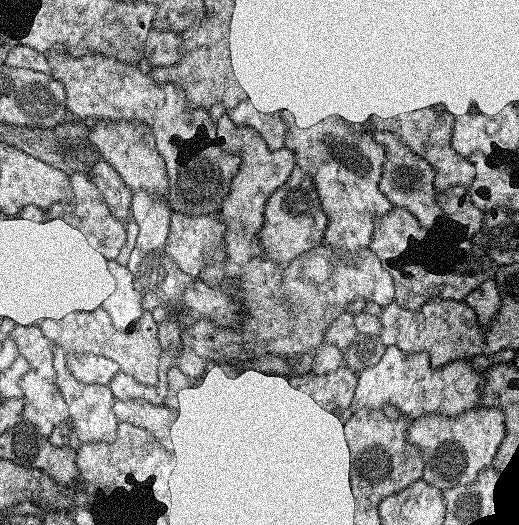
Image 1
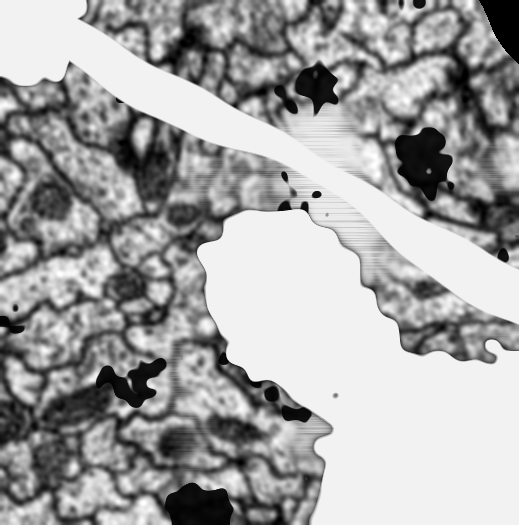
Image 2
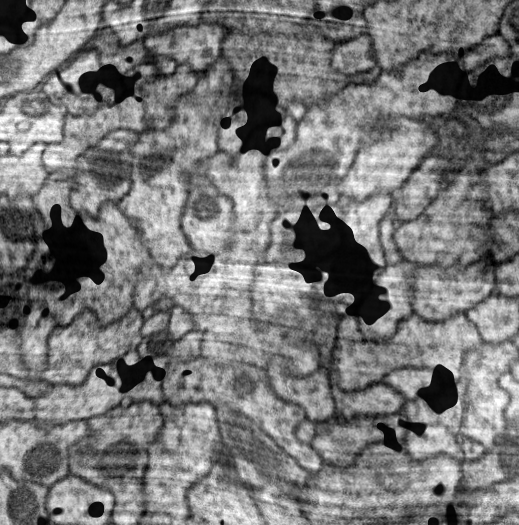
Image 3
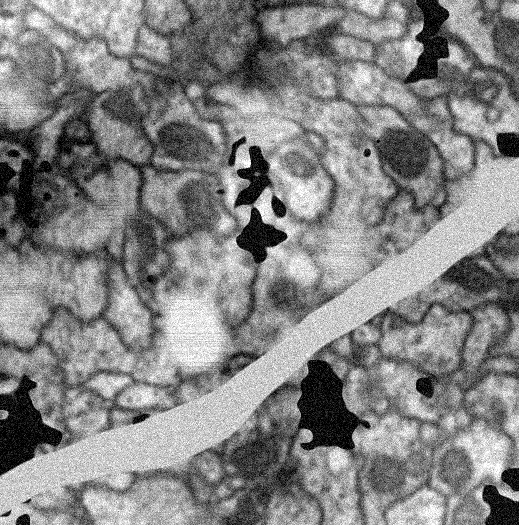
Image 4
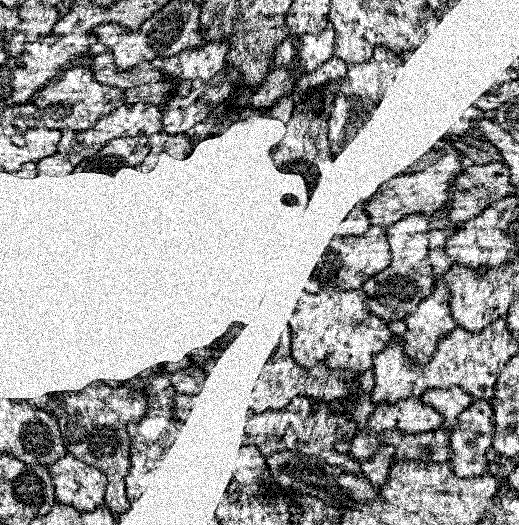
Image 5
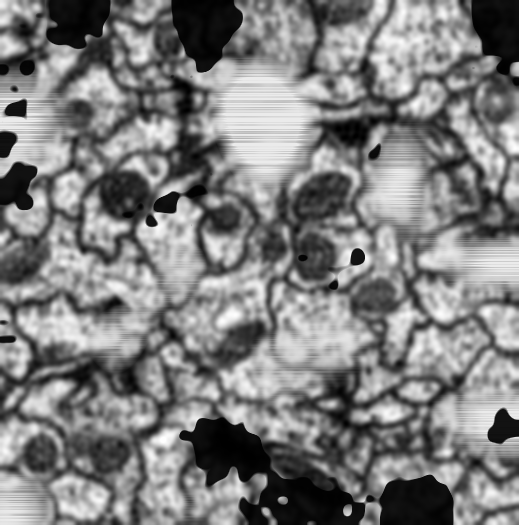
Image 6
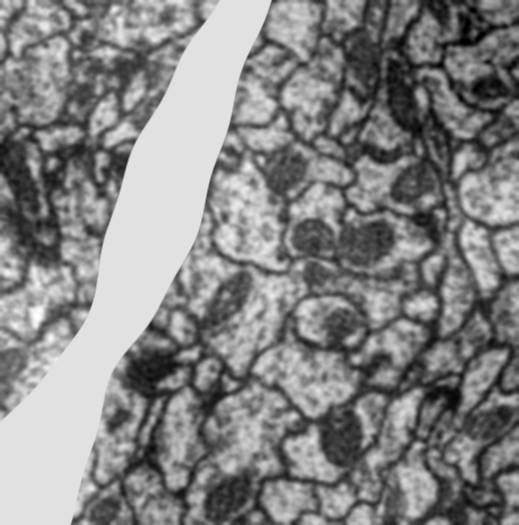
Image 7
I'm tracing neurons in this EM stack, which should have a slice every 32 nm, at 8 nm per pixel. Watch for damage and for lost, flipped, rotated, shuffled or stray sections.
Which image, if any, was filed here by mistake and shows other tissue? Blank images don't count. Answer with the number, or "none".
none

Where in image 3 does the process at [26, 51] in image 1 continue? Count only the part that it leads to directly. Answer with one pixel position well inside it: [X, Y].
[492, 47]

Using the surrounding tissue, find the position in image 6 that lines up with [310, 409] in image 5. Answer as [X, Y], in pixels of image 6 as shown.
[295, 405]

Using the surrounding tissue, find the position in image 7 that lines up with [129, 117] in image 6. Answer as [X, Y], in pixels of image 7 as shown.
[405, 450]

